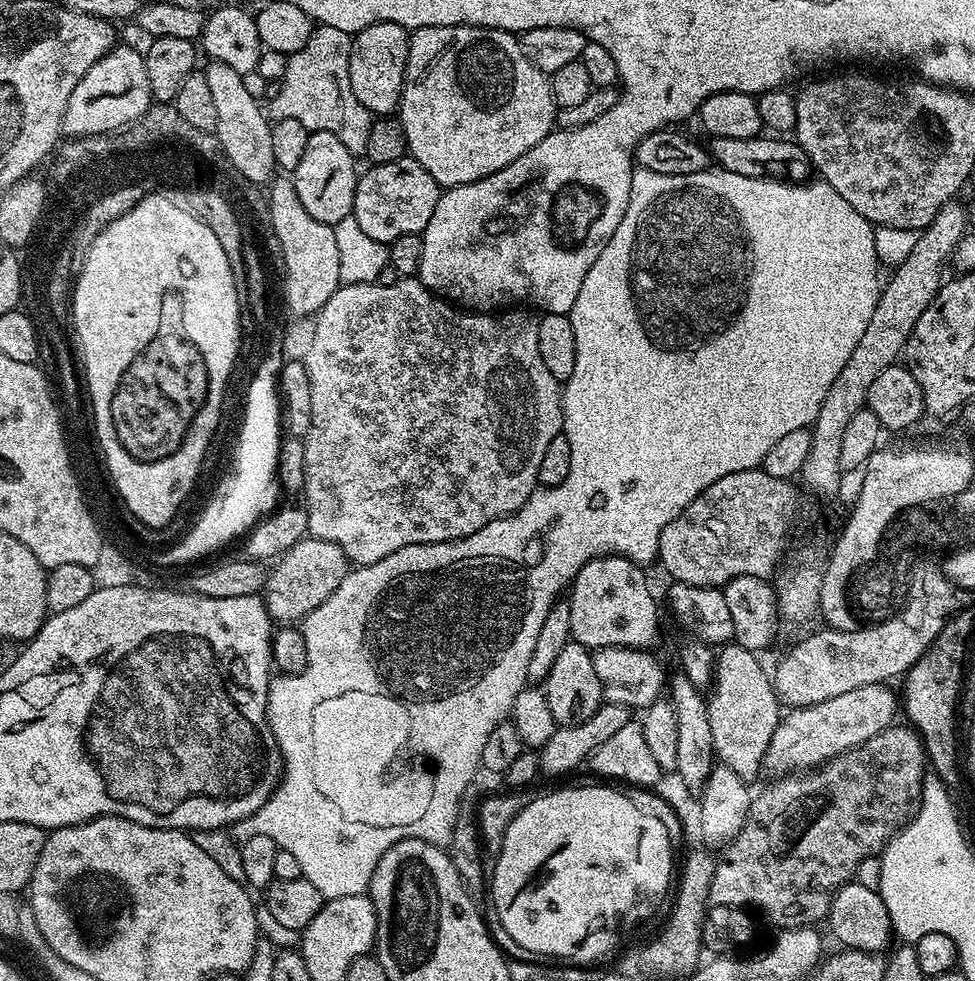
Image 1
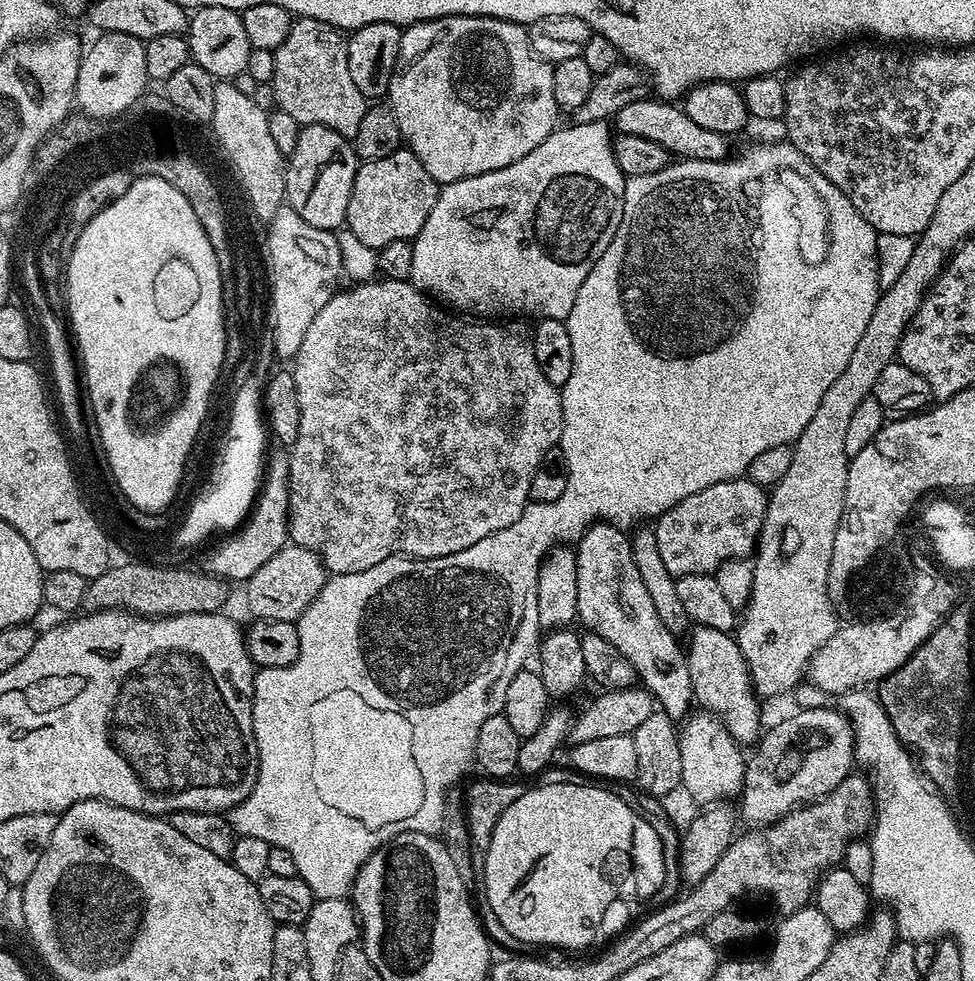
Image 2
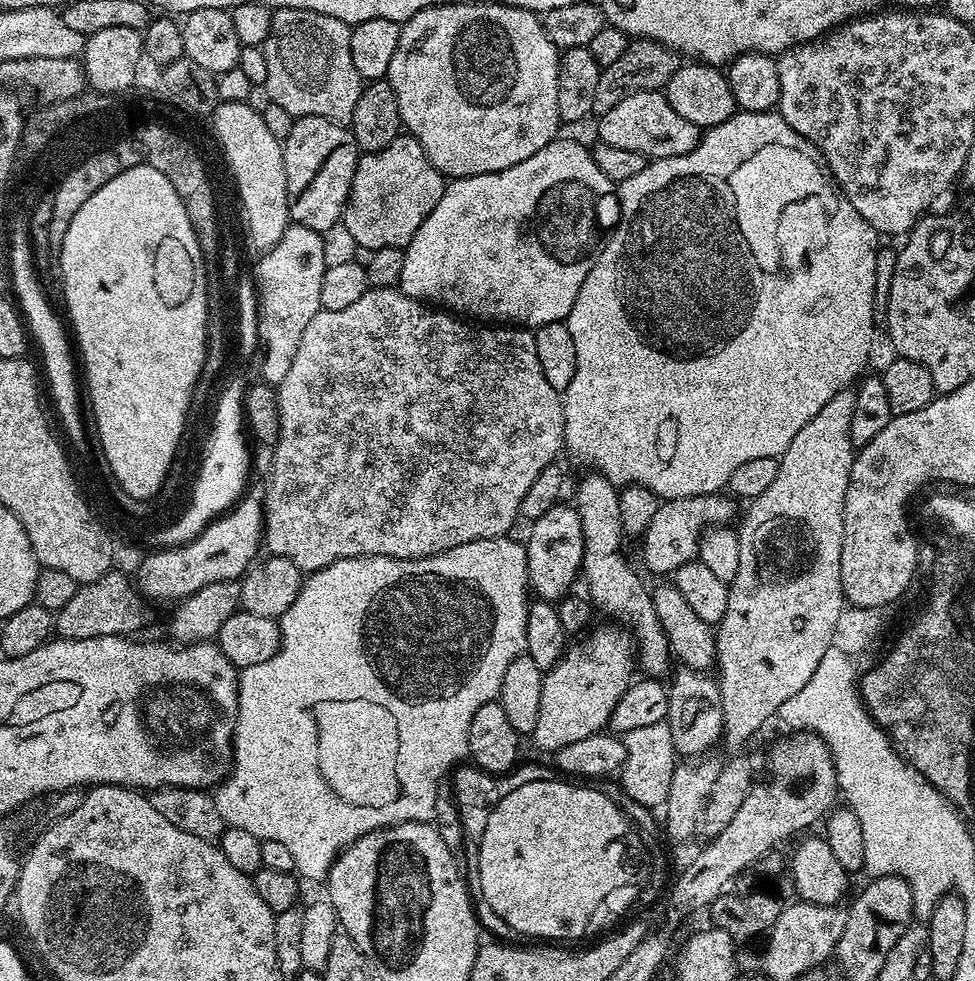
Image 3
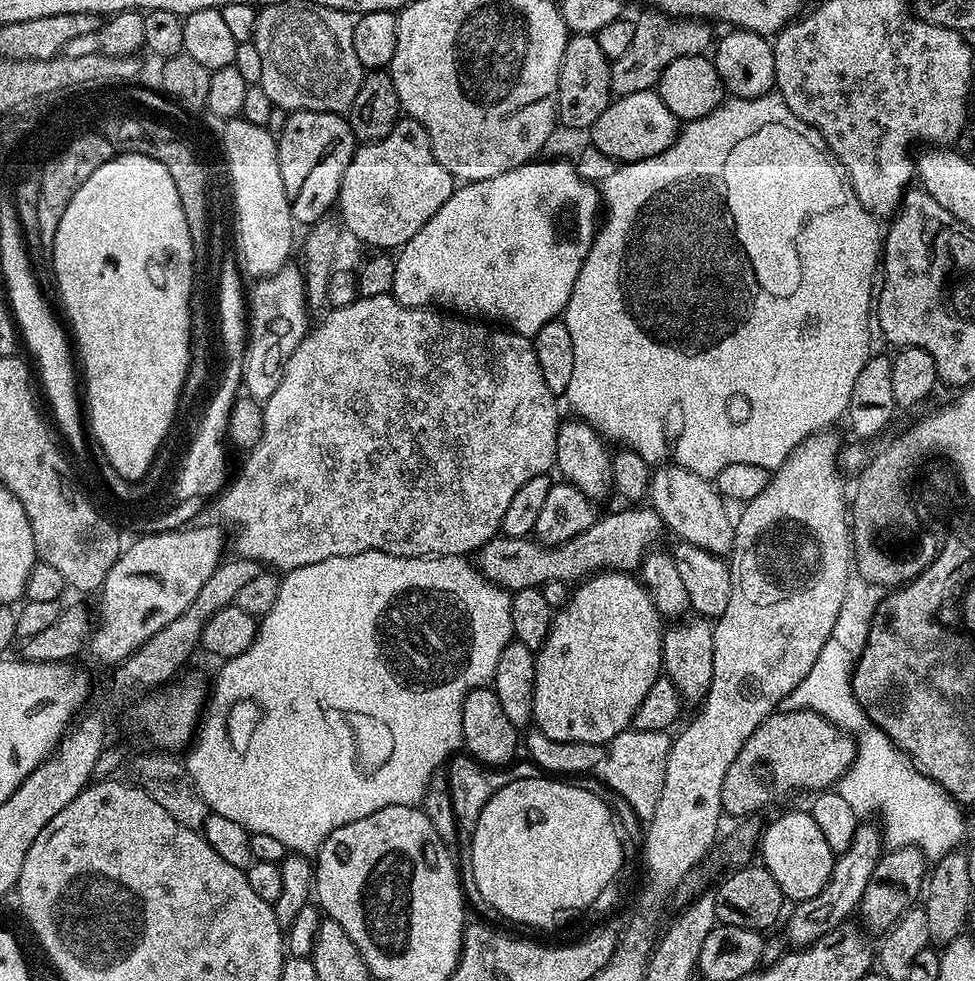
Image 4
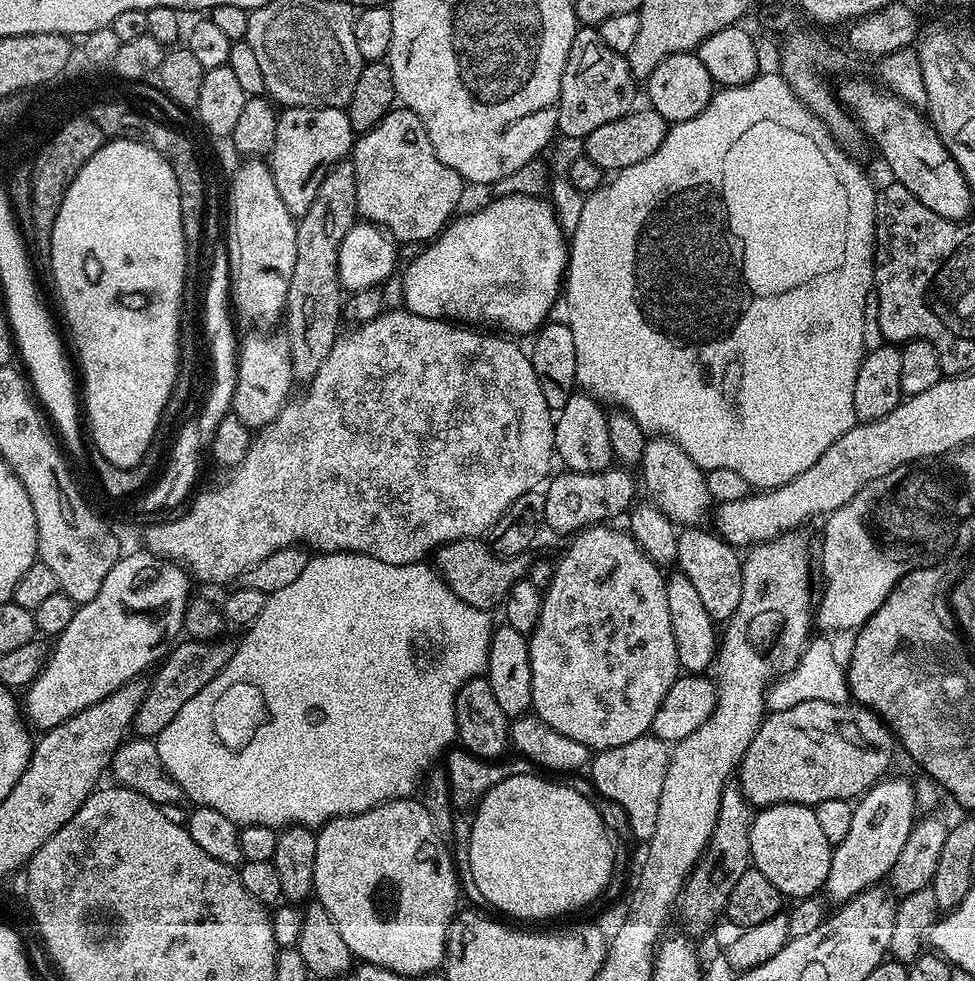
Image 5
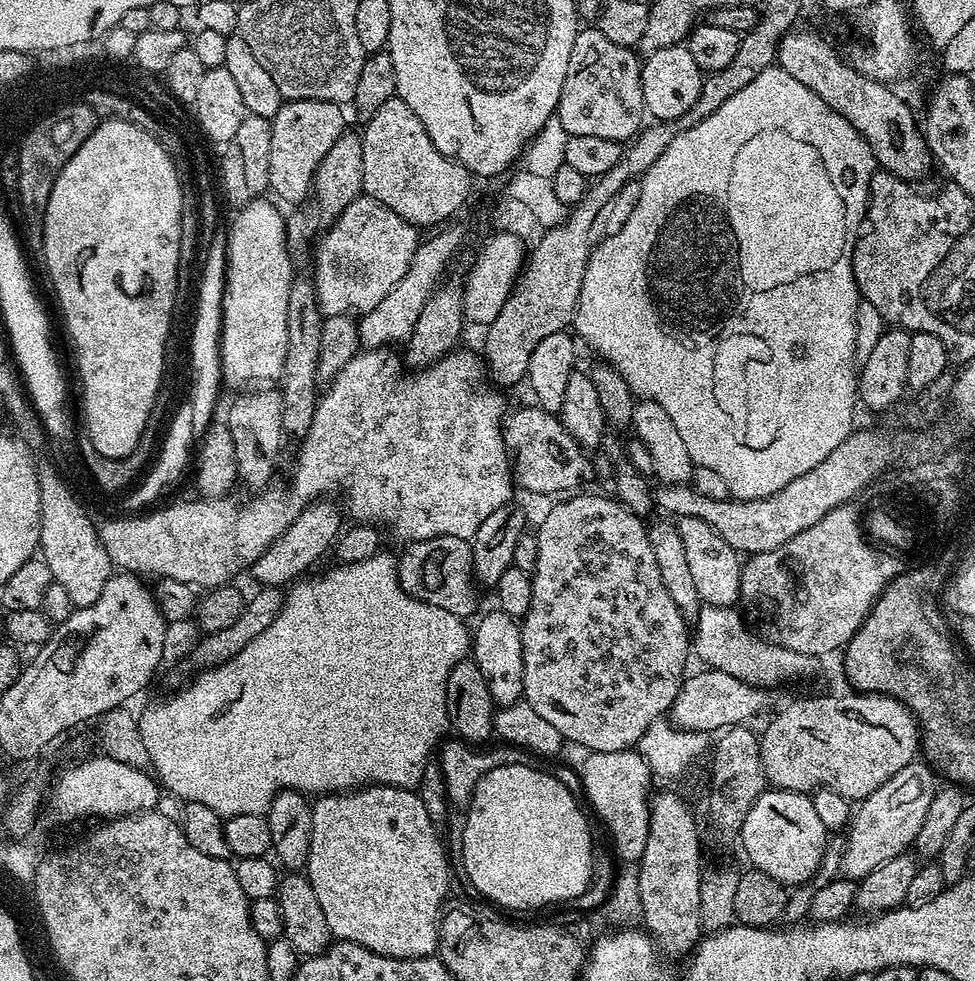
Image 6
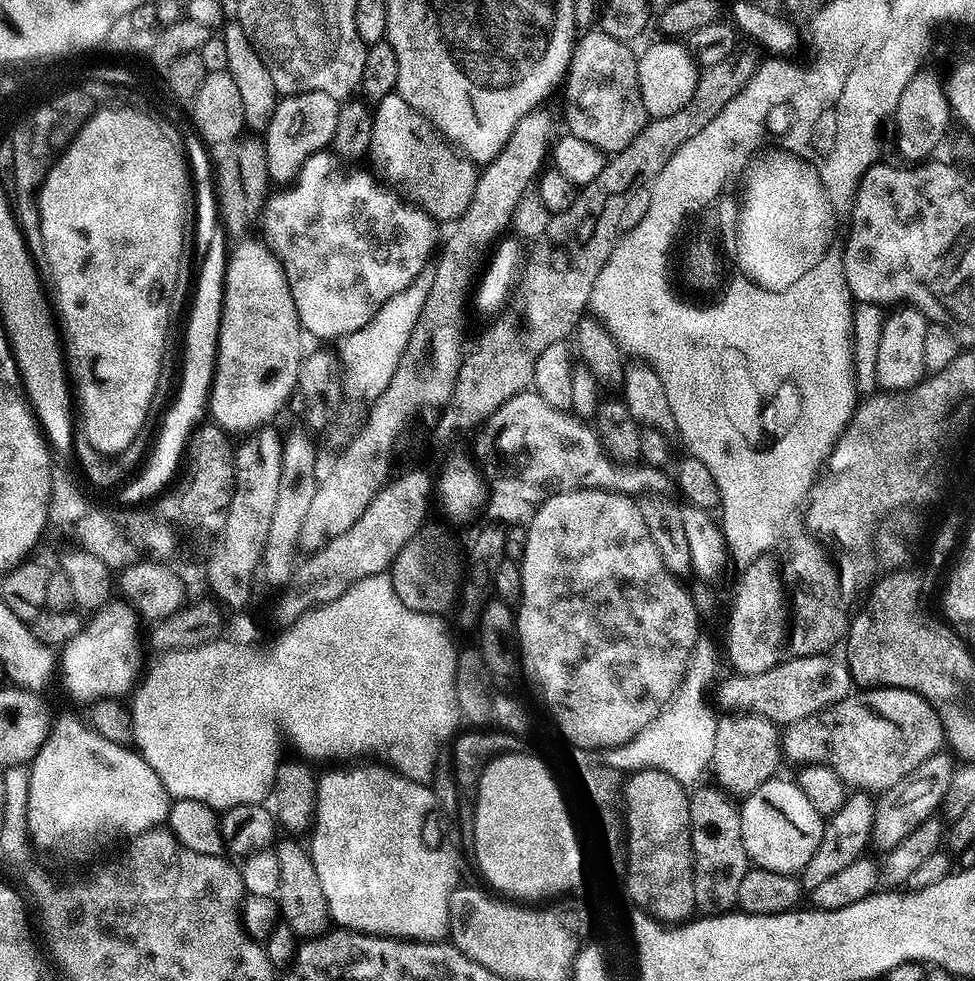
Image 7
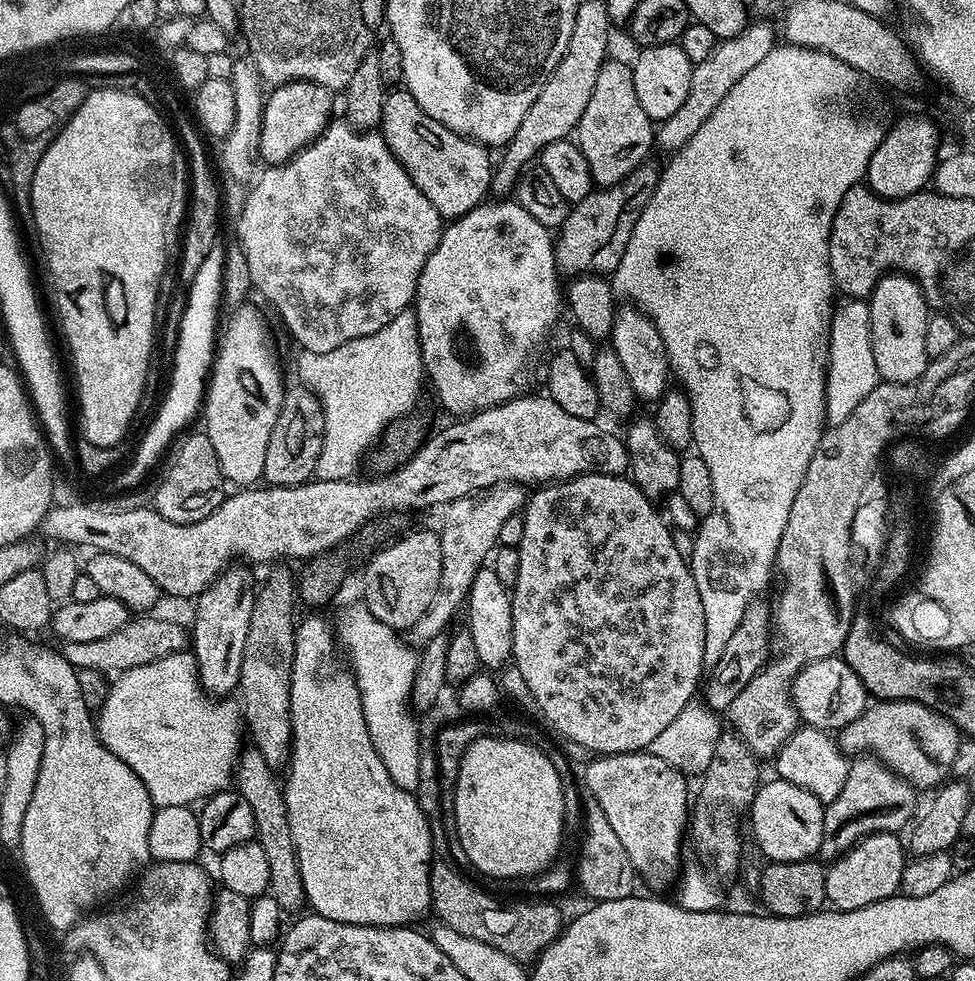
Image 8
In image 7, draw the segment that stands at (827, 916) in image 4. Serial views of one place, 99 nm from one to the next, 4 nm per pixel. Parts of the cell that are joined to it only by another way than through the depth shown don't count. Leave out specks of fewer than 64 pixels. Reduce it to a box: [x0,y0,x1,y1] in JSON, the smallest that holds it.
[872,751,954,850]

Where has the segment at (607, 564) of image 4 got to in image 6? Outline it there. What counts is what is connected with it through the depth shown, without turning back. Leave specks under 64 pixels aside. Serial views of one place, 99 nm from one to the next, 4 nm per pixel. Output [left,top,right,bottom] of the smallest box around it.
[396,536,478,618]

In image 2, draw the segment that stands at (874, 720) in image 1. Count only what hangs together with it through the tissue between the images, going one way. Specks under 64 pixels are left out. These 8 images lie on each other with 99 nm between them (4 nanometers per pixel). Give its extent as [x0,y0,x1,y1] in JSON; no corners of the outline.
[738,707,856,826]

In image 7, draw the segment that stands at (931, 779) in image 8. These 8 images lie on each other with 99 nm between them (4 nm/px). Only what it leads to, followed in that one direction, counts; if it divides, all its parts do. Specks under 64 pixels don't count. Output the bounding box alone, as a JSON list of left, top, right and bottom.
[782,688,945,794]

